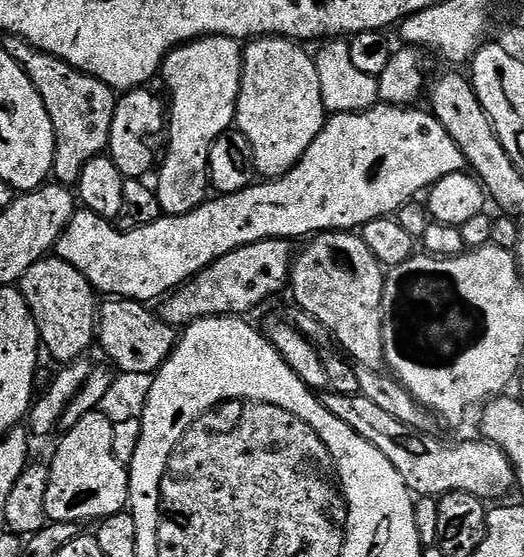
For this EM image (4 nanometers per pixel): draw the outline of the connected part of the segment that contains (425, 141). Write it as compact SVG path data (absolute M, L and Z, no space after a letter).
M378 102L377 106L361 113L343 113L342 115L326 118L325 127L319 133L319 137L315 137L315 141L311 141L307 153L303 153L301 160L286 175L278 179L254 182L252 187L243 189L234 195L221 195L220 197L210 198L208 201L202 203L200 207L196 207L195 210L186 215L165 215L160 219L156 219L151 225L143 225L142 227L134 227L132 229L121 229L125 231L116 231L113 228L116 226L110 220L99 217L95 213L84 209L78 210L71 217L67 229L59 237L55 248L56 258L67 261L72 267L79 269L79 273L83 273L83 277L87 277L87 281L92 285L94 291L100 293L102 296L116 297L118 299L136 299L138 303L149 305L152 304L152 299L158 298L157 300L160 300L162 297L168 296L174 289L188 283L204 267L211 266L215 260L223 257L227 253L231 253L236 247L246 247L264 239L288 239L290 241L296 241L296 239L302 238L301 240L304 240L306 237L313 237L318 233L324 233L326 231L352 232L354 229L364 227L365 224L371 221L392 216L394 213L400 211L406 203L410 202L414 197L417 197L417 194L421 190L422 194L422 192L432 187L434 183L438 183L443 177L453 175L457 171L465 171L467 167L459 145L455 145L455 141L451 141L447 129L443 129L441 122L428 110L422 109L422 111L416 111L417 109L413 105L395 107L391 103Z

